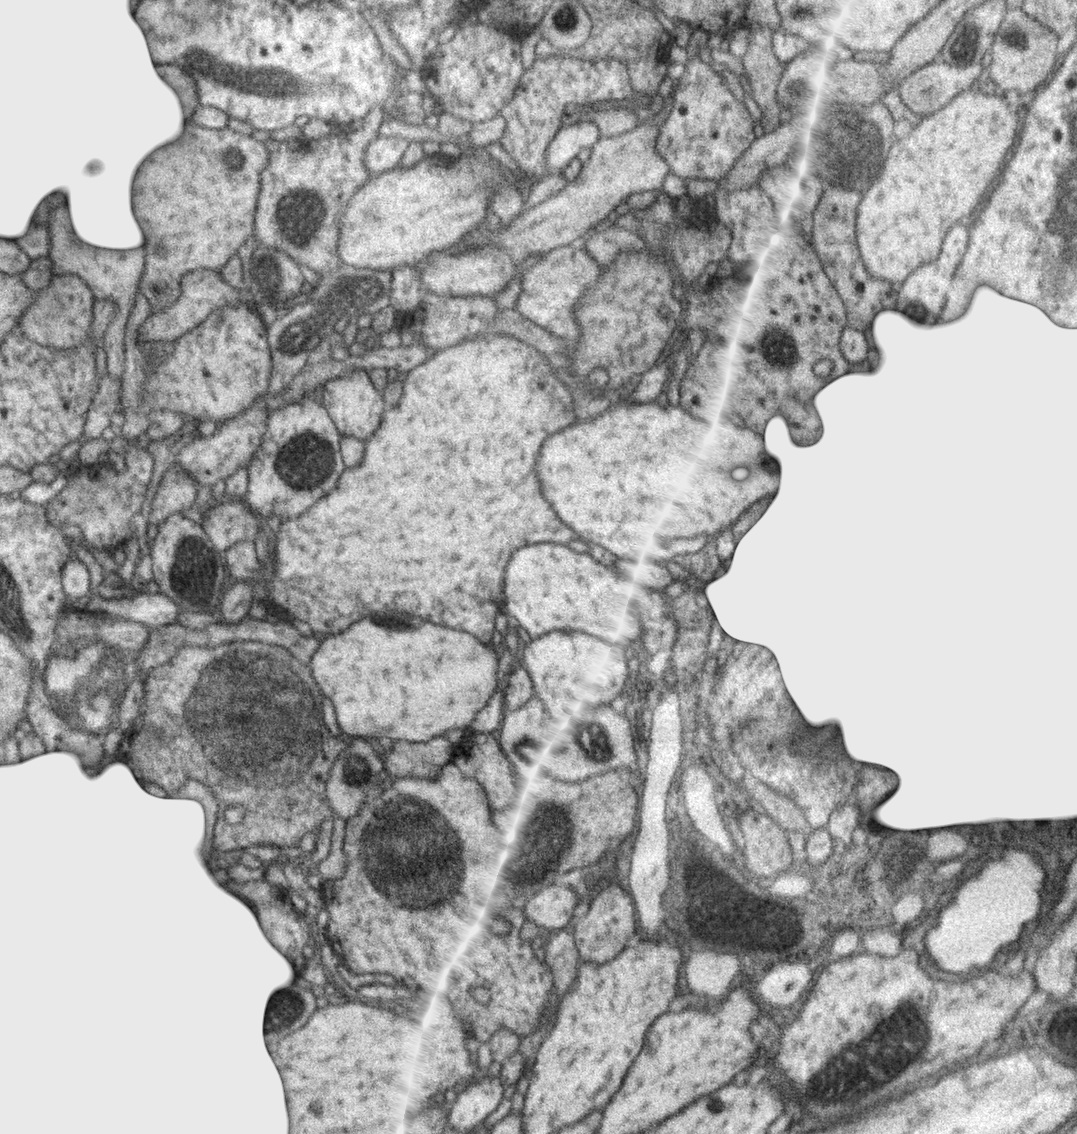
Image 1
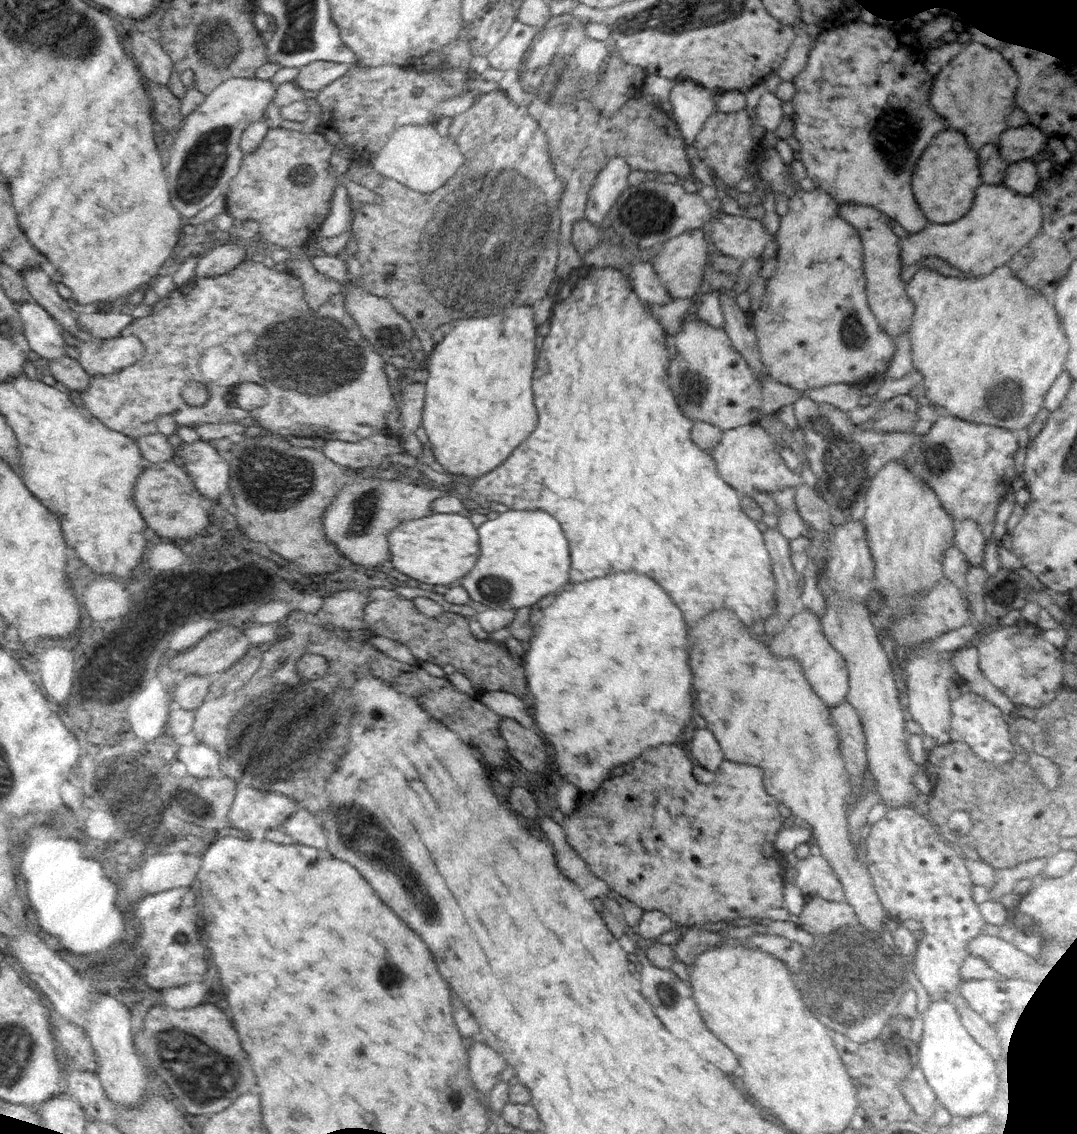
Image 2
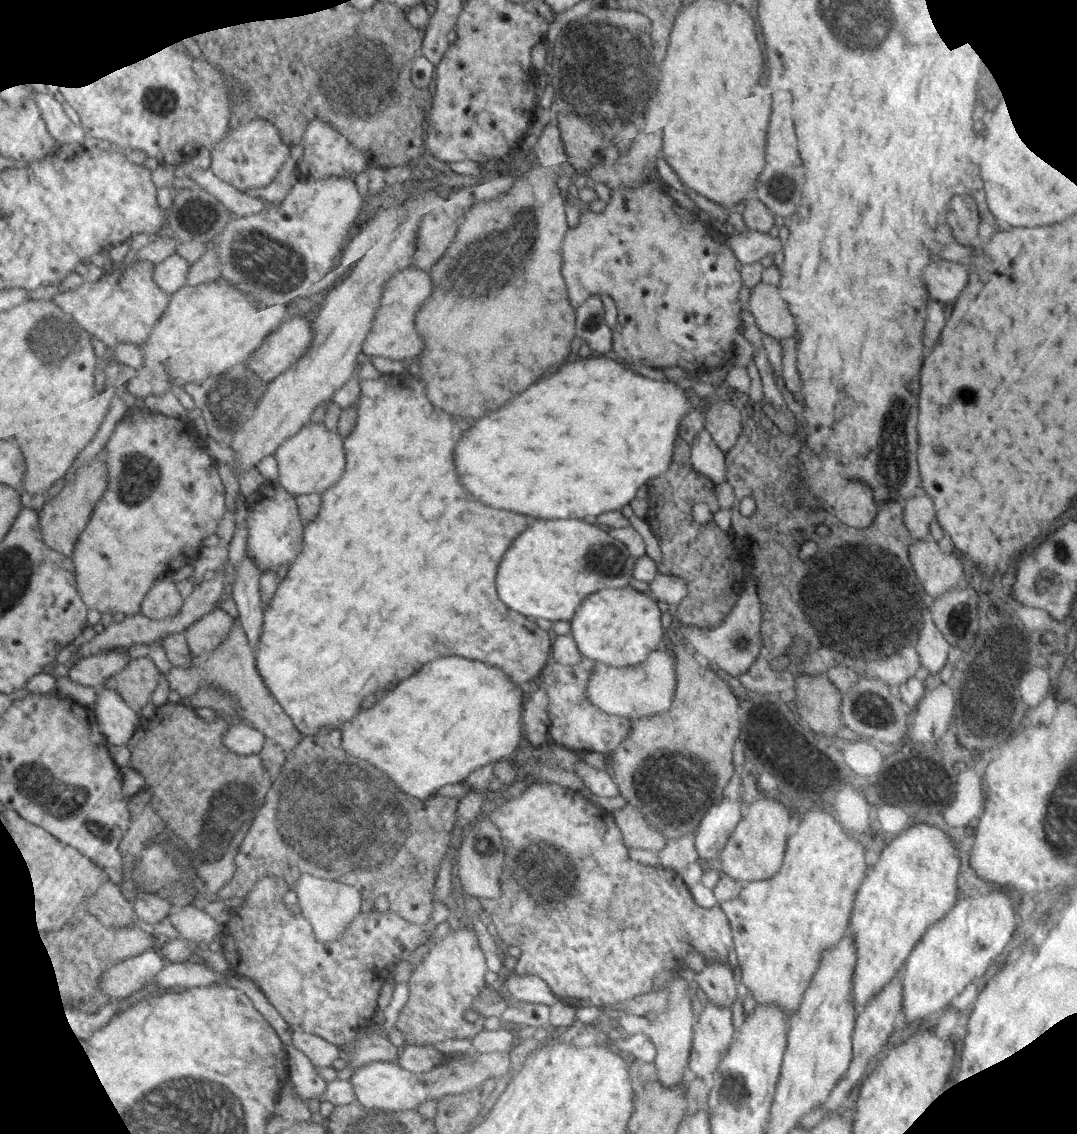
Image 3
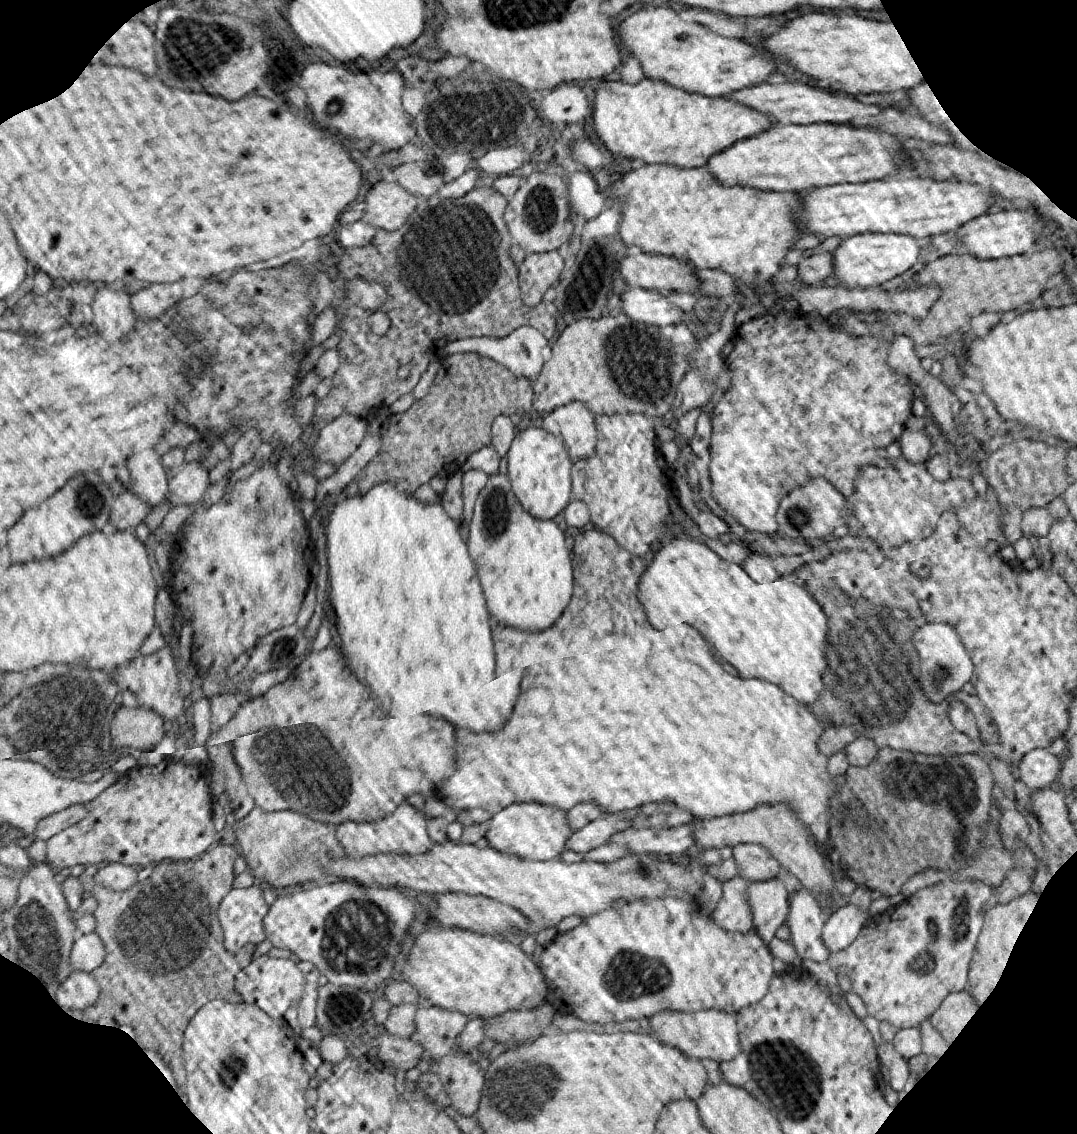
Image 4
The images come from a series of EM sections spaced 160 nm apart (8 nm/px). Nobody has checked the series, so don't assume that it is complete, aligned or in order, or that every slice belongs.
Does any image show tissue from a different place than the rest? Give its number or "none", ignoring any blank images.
none

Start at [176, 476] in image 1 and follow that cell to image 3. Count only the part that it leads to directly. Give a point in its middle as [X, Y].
[163, 602]

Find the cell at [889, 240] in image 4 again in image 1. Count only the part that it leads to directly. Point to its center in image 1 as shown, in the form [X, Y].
[474, 1103]

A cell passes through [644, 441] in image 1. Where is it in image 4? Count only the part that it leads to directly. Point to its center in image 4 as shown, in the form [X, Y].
[410, 606]

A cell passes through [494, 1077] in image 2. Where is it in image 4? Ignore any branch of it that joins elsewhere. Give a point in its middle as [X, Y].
[113, 314]

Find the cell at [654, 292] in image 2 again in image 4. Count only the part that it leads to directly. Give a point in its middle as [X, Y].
[657, 840]

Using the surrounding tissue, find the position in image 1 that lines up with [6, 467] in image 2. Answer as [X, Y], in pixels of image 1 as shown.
[626, 1075]

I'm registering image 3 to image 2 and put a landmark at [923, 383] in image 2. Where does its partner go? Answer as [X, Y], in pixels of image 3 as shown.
[133, 390]

